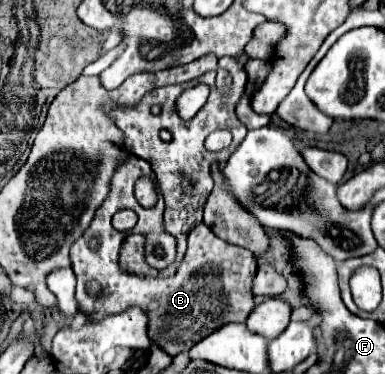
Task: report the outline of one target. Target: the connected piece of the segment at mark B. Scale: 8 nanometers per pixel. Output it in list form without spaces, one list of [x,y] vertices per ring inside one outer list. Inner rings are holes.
[[[130,155],[124,165],[116,169],[112,177],[112,191],[108,199],[96,211],[96,219],[92,227],[72,245],[70,259],[72,269],[76,273],[76,299],[80,311],[88,313],[90,319],[102,319],[104,315],[114,315],[116,311],[124,311],[124,307],[140,305],[148,311],[150,325],[148,333],[152,341],[164,347],[168,355],[178,355],[180,351],[188,351],[194,343],[222,327],[224,323],[244,323],[254,309],[254,293],[252,279],[256,275],[258,263],[252,251],[232,245],[220,237],[216,237],[204,223],[198,223],[188,235],[188,251],[172,277],[146,277],[128,273],[120,267],[120,249],[124,239],[130,233],[146,233],[145,248],[155,248],[155,242],[163,242],[164,199],[158,197],[158,203],[150,209],[144,209],[134,197],[134,183],[138,177],[154,177],[154,171],[148,161]],[[120,209],[132,209],[138,213],[138,223],[132,231],[116,231],[112,227],[112,215]],[[90,239],[100,239],[96,249],[90,249]],[[88,281],[100,283],[100,293],[90,295],[86,291]]]

